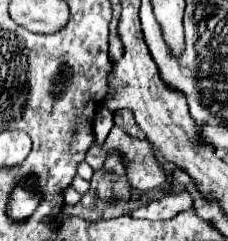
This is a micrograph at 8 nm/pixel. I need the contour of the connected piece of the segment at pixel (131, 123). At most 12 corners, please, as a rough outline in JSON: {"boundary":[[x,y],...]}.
{"boundary":[[128,109],[114,113],[114,123],[130,137],[142,135]]}

